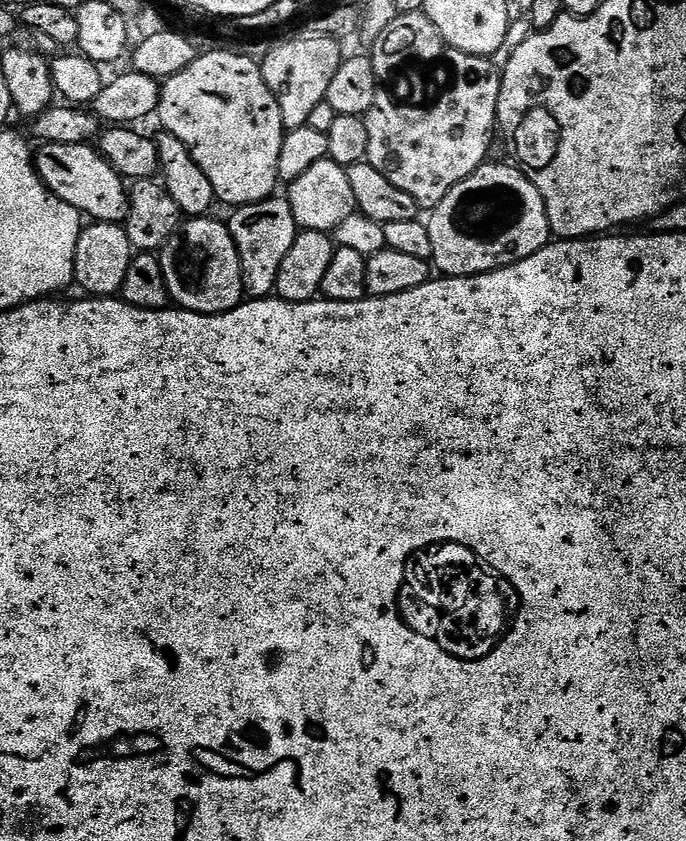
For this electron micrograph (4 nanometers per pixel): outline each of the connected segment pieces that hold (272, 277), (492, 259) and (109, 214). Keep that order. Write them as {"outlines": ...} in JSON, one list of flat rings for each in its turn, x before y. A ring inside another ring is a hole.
{"outlines":[[[269,198,253,204,242,204,235,209,232,220,227,221,244,275,244,291,252,298,268,298,275,293,278,270,297,234,296,219,287,199]],[[485,162,474,174,470,174,462,182,458,182,448,191,446,198,431,209,426,223,432,247,431,263,437,273,444,276,462,276,474,278,478,274,493,272,499,268,510,266,522,258,530,258,538,250,550,243,552,227,546,214,546,206,542,202,542,194,538,194,538,186,526,178,515,163,492,164]],[[41,143,34,152,36,173,42,182,62,202,70,202,81,217,101,224,123,224,128,219,128,190,129,185,124,177,110,166,110,162,101,153,99,147,91,143,78,145,62,145]]]}

